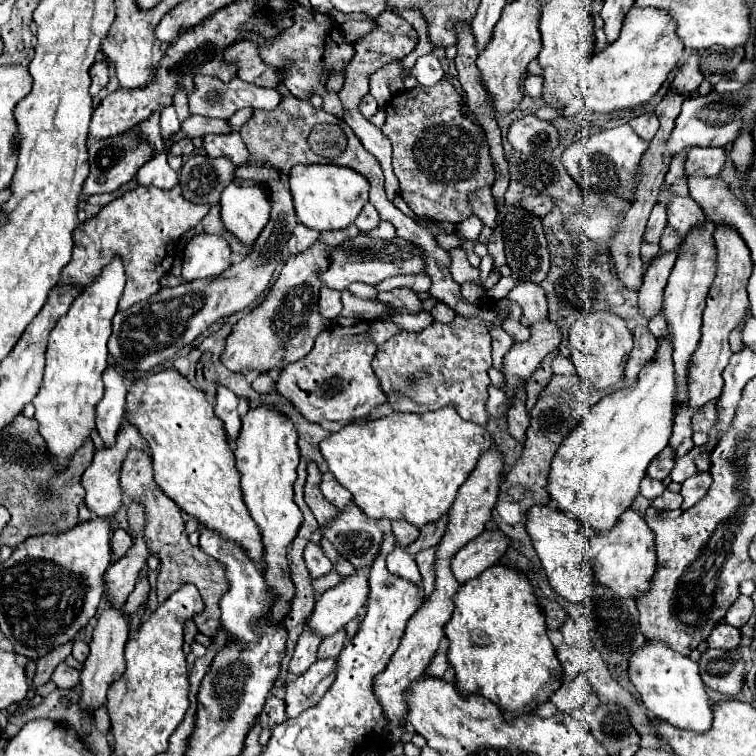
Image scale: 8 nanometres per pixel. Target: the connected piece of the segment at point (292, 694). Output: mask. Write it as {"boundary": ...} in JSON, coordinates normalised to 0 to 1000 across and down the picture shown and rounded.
{"boundary":[[[419,873],[398,897],[380,907],[380,950],[393,950],[417,934],[443,902],[443,873]]]}

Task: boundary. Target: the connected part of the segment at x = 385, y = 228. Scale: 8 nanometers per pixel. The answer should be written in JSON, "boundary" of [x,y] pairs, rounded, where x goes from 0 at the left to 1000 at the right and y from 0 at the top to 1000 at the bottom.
{"boundary":[[[504,291],[501,294],[501,299],[493,304],[493,307],[483,307],[483,312],[501,312],[501,315],[522,315],[525,310],[522,310],[522,299],[517,296],[517,294],[509,294],[509,291]]]}

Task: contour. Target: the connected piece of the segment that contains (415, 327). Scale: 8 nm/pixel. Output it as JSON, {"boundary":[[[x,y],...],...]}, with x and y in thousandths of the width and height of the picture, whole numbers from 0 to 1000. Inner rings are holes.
{"boundary":[[[557,410],[552,415],[528,415],[517,426],[530,429],[533,437],[538,434],[538,439],[557,439],[562,431],[573,429],[573,418],[567,415],[567,410]]]}

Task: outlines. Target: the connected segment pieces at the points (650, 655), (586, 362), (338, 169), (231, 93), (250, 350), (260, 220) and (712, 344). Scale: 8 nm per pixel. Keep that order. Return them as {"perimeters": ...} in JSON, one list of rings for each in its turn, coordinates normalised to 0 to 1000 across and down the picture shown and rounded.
{"perimeters":[[[[861,847],[832,868],[832,899],[848,918],[851,931],[864,947],[882,952],[896,963],[935,968],[940,963],[940,926],[925,894],[925,881],[911,868],[896,865],[880,849]]],[[[806,410],[782,413],[758,429],[750,450],[753,450],[753,471],[774,511],[803,513],[813,508],[819,500],[824,500],[824,487],[837,460],[837,442],[821,418],[813,418]]],[[[393,217],[382,230],[385,259],[396,294],[419,307],[454,304],[470,294],[480,272],[488,267],[488,241],[483,233],[464,222],[443,217]]],[[[274,103],[271,108],[261,106],[261,114],[255,116],[255,124],[250,124],[250,148],[263,151],[271,156],[292,156],[303,159],[316,143],[345,143],[345,146],[361,146],[372,135],[372,127],[366,119],[343,116],[327,108],[319,108],[308,103],[306,108],[292,108],[290,103]]],[[[422,317],[403,333],[390,336],[377,347],[353,394],[308,431],[292,471],[292,479],[303,484],[303,489],[374,489],[382,479],[390,479],[411,466],[417,447],[438,429],[435,423],[425,421],[425,415],[419,415],[419,389],[427,381],[425,362],[435,354],[435,331],[438,328]]],[[[308,238],[292,257],[292,291],[321,320],[335,323],[356,294],[358,267],[345,243]]],[[[948,296],[948,304],[943,310],[946,325],[948,325],[948,365],[943,370],[943,378],[935,392],[935,405],[930,413],[930,434],[927,434],[927,450],[922,463],[917,466],[914,481],[911,481],[911,495],[909,495],[909,529],[901,532],[893,540],[893,563],[890,563],[890,577],[885,582],[885,590],[893,593],[896,603],[906,603],[917,593],[917,566],[914,556],[922,542],[933,537],[940,526],[954,524],[954,511],[956,511],[956,489],[964,481],[967,474],[967,460],[964,460],[964,442],[967,437],[978,429],[980,418],[991,407],[988,397],[988,370],[993,365],[993,339],[991,328],[980,317],[980,312],[967,302],[967,299],[954,299]]]]}

